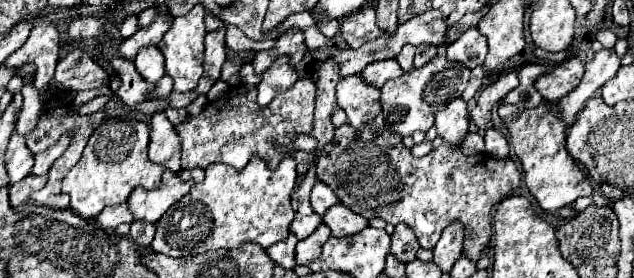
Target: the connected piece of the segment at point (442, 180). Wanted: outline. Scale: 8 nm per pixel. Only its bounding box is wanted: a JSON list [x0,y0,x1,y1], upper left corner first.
[315,116,521,262]

